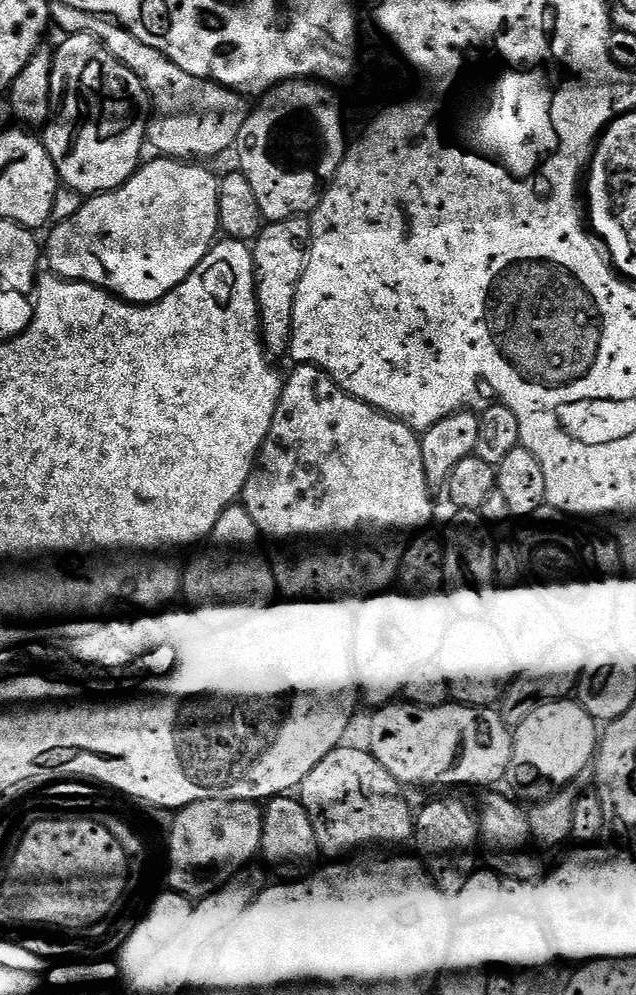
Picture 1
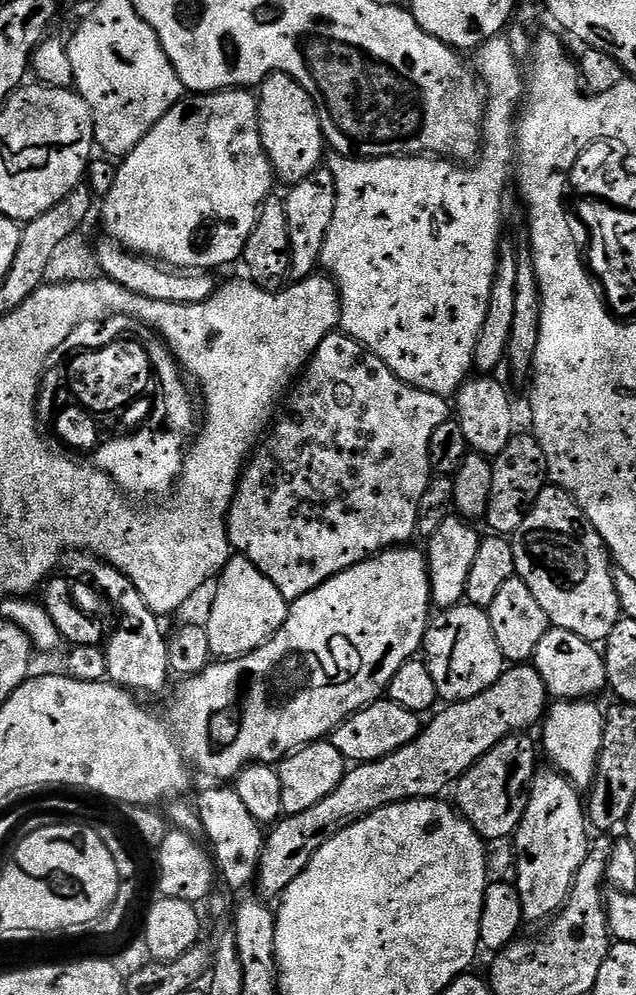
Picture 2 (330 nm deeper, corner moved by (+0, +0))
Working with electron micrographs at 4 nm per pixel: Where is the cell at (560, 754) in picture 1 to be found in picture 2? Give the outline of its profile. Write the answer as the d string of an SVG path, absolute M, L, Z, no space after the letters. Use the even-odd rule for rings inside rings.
M537 771L529 794L528 809L514 835L514 883L520 892L524 918L528 922L547 922L568 903L574 878L590 851L590 821L581 793L560 772L547 771Z

